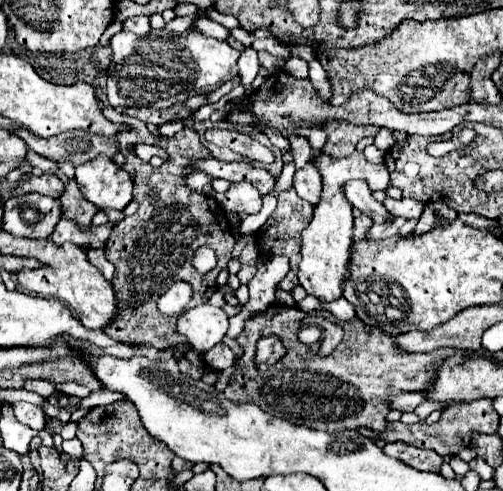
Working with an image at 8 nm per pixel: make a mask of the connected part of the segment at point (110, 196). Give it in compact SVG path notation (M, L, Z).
M98 156L76 168L76 182L82 196L98 208L124 210L132 200L132 178L116 162Z

